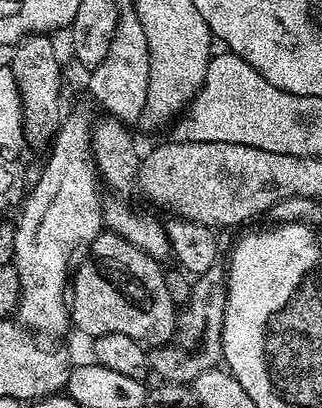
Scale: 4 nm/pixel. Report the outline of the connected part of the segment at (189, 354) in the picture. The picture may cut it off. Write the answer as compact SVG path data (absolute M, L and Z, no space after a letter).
M215 265L193 280L190 288L190 335L179 334L173 341L158 345L149 352L148 367L168 383L193 384L200 373L219 366L222 357L222 322L226 308L226 273L221 266Z

